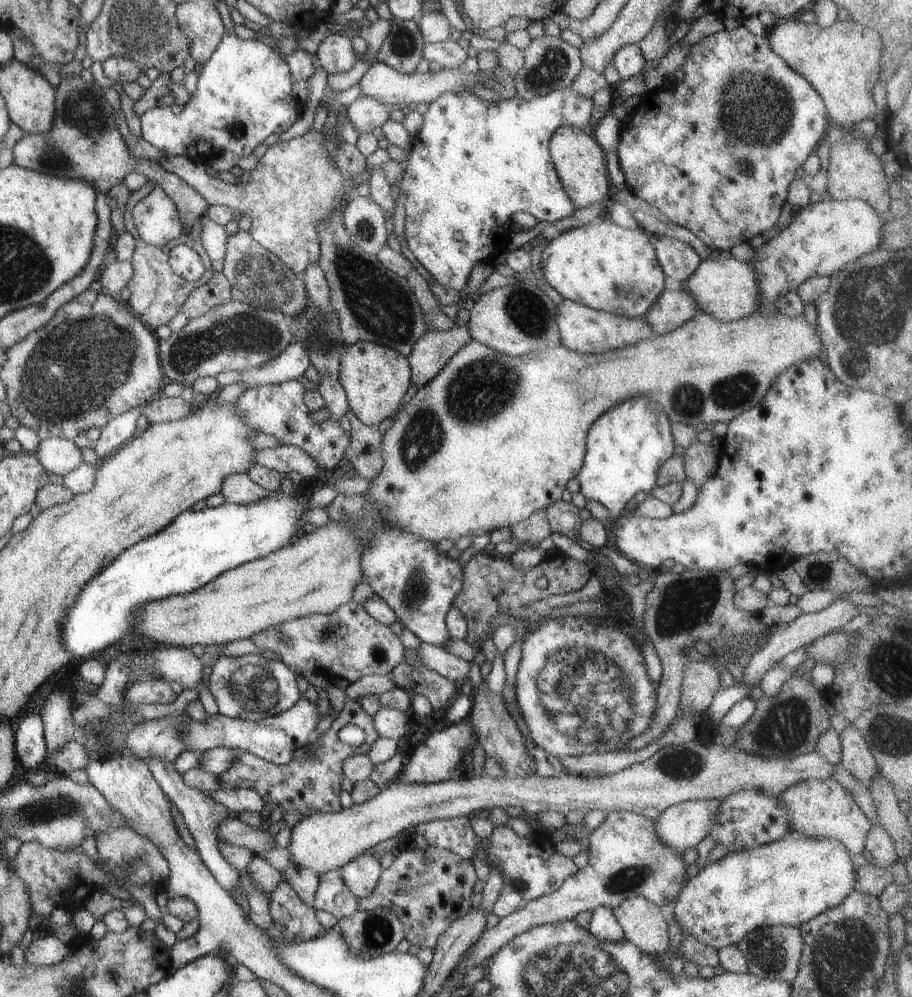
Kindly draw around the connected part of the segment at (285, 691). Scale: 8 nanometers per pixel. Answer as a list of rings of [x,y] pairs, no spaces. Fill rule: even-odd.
[[[259,653],[234,656],[220,656],[215,666],[212,668],[208,692],[215,699],[219,707],[219,714],[232,719],[243,719],[244,721],[260,721],[267,717],[272,717],[282,712],[288,711],[301,698],[297,686],[297,674],[286,664],[278,660],[264,658]]]

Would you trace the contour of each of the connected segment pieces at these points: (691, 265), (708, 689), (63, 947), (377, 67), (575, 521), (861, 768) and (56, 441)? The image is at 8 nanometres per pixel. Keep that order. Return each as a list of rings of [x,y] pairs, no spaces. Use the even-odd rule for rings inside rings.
[[[654,236],[655,254],[666,277],[685,282],[701,264],[700,256],[694,248],[669,236]]]
[[[700,660],[700,662],[689,662],[685,667],[685,676],[682,682],[682,690],[680,690],[680,709],[693,712],[702,716],[712,703],[714,694],[721,688],[718,670],[708,663],[708,660]]]
[[[46,936],[45,938],[33,940],[24,952],[26,961],[34,967],[57,964],[71,954],[69,944],[64,944],[55,936]]]
[[[381,61],[375,63],[366,70],[360,84],[361,96],[373,97],[382,102],[388,108],[398,108],[400,106],[409,105],[410,103],[430,104],[436,101],[443,93],[455,93],[460,95],[476,95],[478,96],[482,90],[493,90],[499,84],[499,74],[494,71],[486,71],[478,68],[472,74],[457,71],[454,68],[442,68],[436,74],[420,74],[414,72],[411,74],[400,73],[394,71]]]
[[[562,499],[545,510],[545,516],[552,532],[558,532],[577,542],[578,528],[583,522],[579,509],[571,502]]]
[[[849,722],[850,725],[842,731],[841,764],[862,786],[870,787],[870,782],[875,774],[879,773],[874,756],[867,746],[863,735]]]
[[[51,437],[40,441],[34,454],[47,472],[64,477],[82,463],[81,451],[72,440]]]

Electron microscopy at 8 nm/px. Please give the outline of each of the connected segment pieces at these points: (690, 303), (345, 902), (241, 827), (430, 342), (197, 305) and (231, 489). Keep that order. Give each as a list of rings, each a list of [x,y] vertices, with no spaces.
[[[664,290],[657,302],[644,316],[654,335],[664,335],[691,320],[699,307],[687,290]]]
[[[333,869],[319,876],[313,908],[327,911],[340,920],[357,912],[357,897],[350,892],[339,876],[339,870]]]
[[[227,819],[219,823],[217,838],[222,842],[248,848],[253,855],[259,855],[275,848],[275,839],[268,830],[248,826],[239,819]]]
[[[455,323],[448,330],[426,331],[407,357],[412,383],[420,388],[433,380],[448,360],[470,340],[467,323]]]
[[[221,271],[214,273],[206,284],[190,292],[181,312],[189,320],[198,319],[212,308],[230,300],[232,300],[231,287],[228,278]]]
[[[246,473],[226,476],[221,493],[225,503],[251,504],[267,498],[271,492],[255,484]]]

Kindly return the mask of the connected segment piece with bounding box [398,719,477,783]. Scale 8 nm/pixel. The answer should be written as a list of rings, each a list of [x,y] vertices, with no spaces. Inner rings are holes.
[[[467,719],[460,723],[453,723],[452,726],[440,730],[440,732],[435,732],[418,748],[412,749],[398,779],[406,783],[438,783],[452,779],[453,771],[462,764],[464,748],[468,748],[470,751],[474,738],[477,738],[477,735]]]

